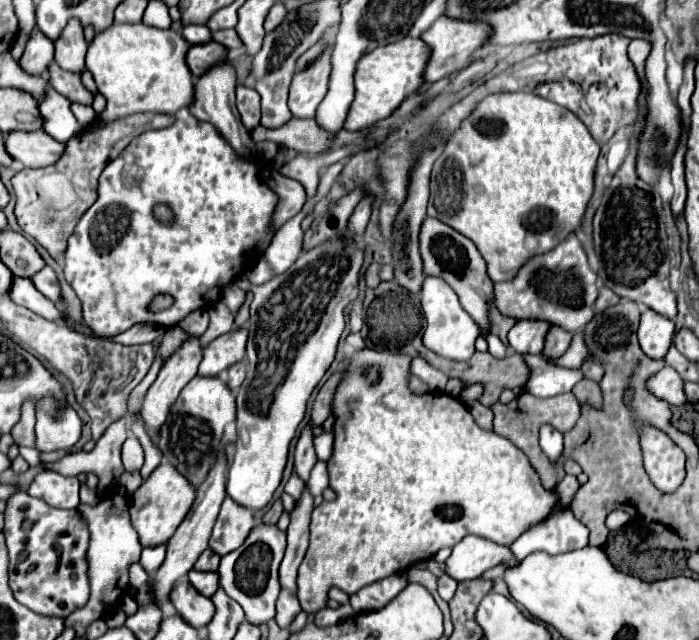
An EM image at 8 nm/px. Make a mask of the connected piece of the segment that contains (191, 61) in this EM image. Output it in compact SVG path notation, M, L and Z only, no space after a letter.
M218 42L190 46L186 62L188 62L188 68L192 70L192 74L196 78L200 78L210 68L228 62L228 50L222 48L222 44L218 44Z

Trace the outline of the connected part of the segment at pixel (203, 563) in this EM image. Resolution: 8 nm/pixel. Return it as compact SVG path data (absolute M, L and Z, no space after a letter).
M206 548L202 552L202 556L198 558L198 562L194 564L196 570L204 570L204 572L216 572L218 570L218 564L220 564L220 556L214 554L210 548Z

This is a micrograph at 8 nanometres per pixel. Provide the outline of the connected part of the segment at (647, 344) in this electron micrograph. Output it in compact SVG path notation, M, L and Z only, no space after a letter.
M652 308L642 310L642 320L638 328L638 340L642 350L650 358L664 358L674 334L674 322L666 316L658 316Z

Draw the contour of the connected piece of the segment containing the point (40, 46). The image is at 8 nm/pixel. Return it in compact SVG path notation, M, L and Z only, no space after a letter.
M34 28L26 42L26 50L20 58L20 66L28 74L38 76L38 74L46 72L48 64L52 62L52 56L54 56L54 44L38 28Z

